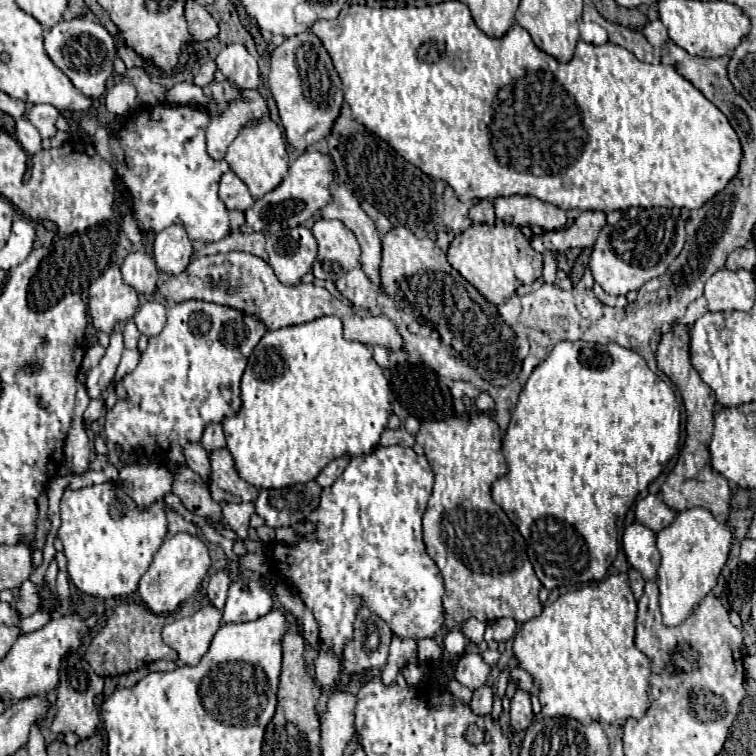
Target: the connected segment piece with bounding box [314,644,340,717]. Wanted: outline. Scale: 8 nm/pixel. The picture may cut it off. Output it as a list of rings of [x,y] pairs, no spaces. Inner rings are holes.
[[[324,644],[322,650],[318,652],[318,660],[316,660],[314,666],[316,666],[316,682],[318,682],[321,691],[321,696],[316,706],[317,714],[320,717],[324,714],[324,710],[326,710],[328,692],[330,692],[330,688],[332,688],[332,686],[336,684],[336,680],[338,680],[340,662],[336,660],[334,650],[332,650],[328,644]]]

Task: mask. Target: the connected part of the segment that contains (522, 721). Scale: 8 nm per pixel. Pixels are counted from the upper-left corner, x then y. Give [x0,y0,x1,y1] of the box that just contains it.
[510,690,534,732]

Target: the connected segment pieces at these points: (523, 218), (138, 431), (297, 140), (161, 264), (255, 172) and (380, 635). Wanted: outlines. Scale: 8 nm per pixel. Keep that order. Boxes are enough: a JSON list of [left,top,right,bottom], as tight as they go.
[[494,196,566,230],[104,300,266,466],[268,30,344,150],[154,224,192,274],[226,116,288,198],[342,606,392,674]]

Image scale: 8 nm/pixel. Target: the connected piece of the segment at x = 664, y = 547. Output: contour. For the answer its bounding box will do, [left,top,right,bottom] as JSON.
[656,508,732,626]

